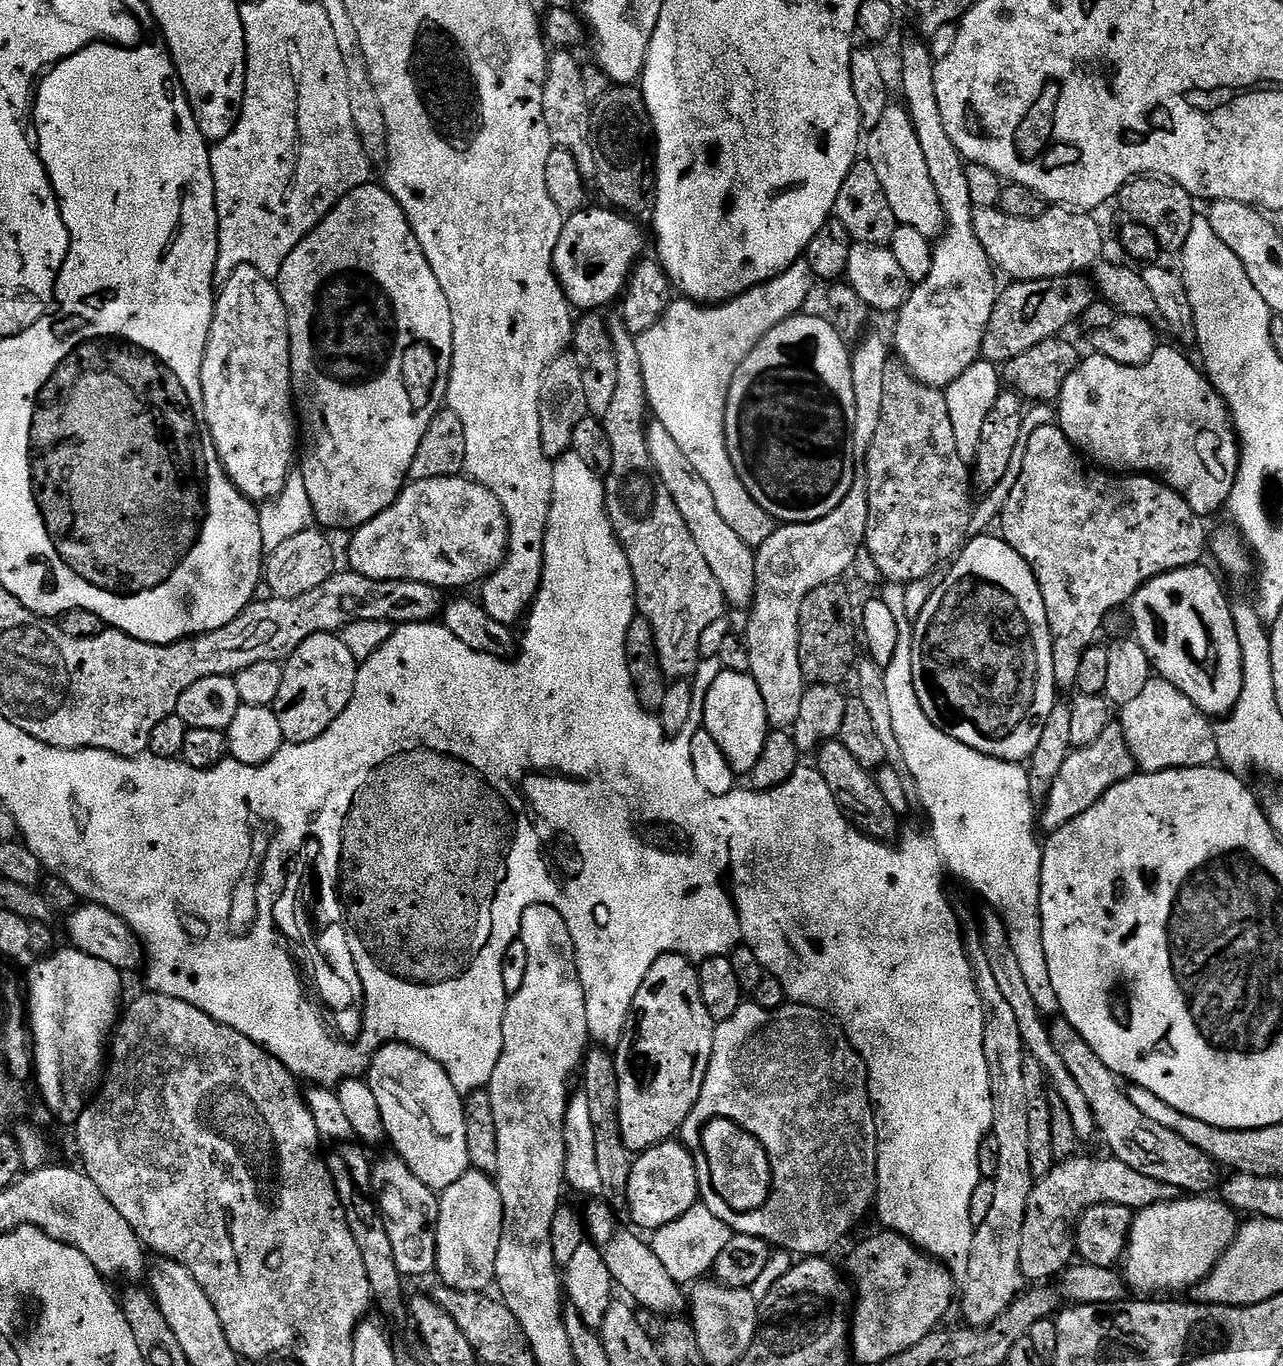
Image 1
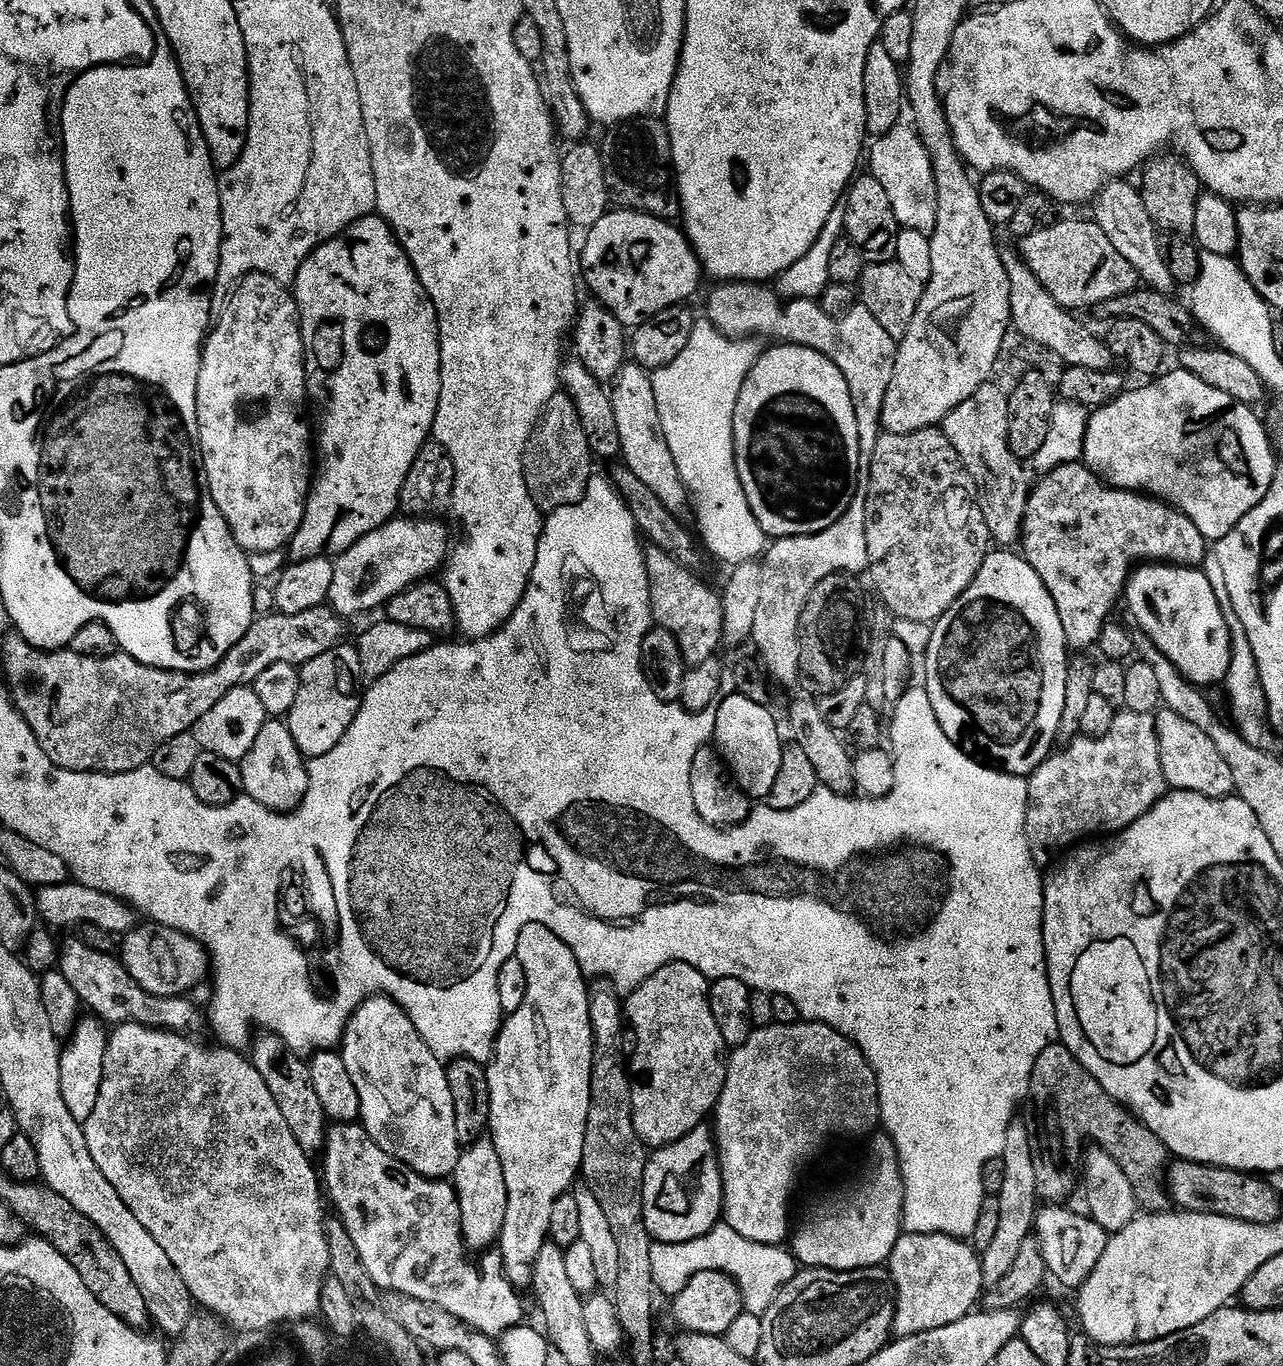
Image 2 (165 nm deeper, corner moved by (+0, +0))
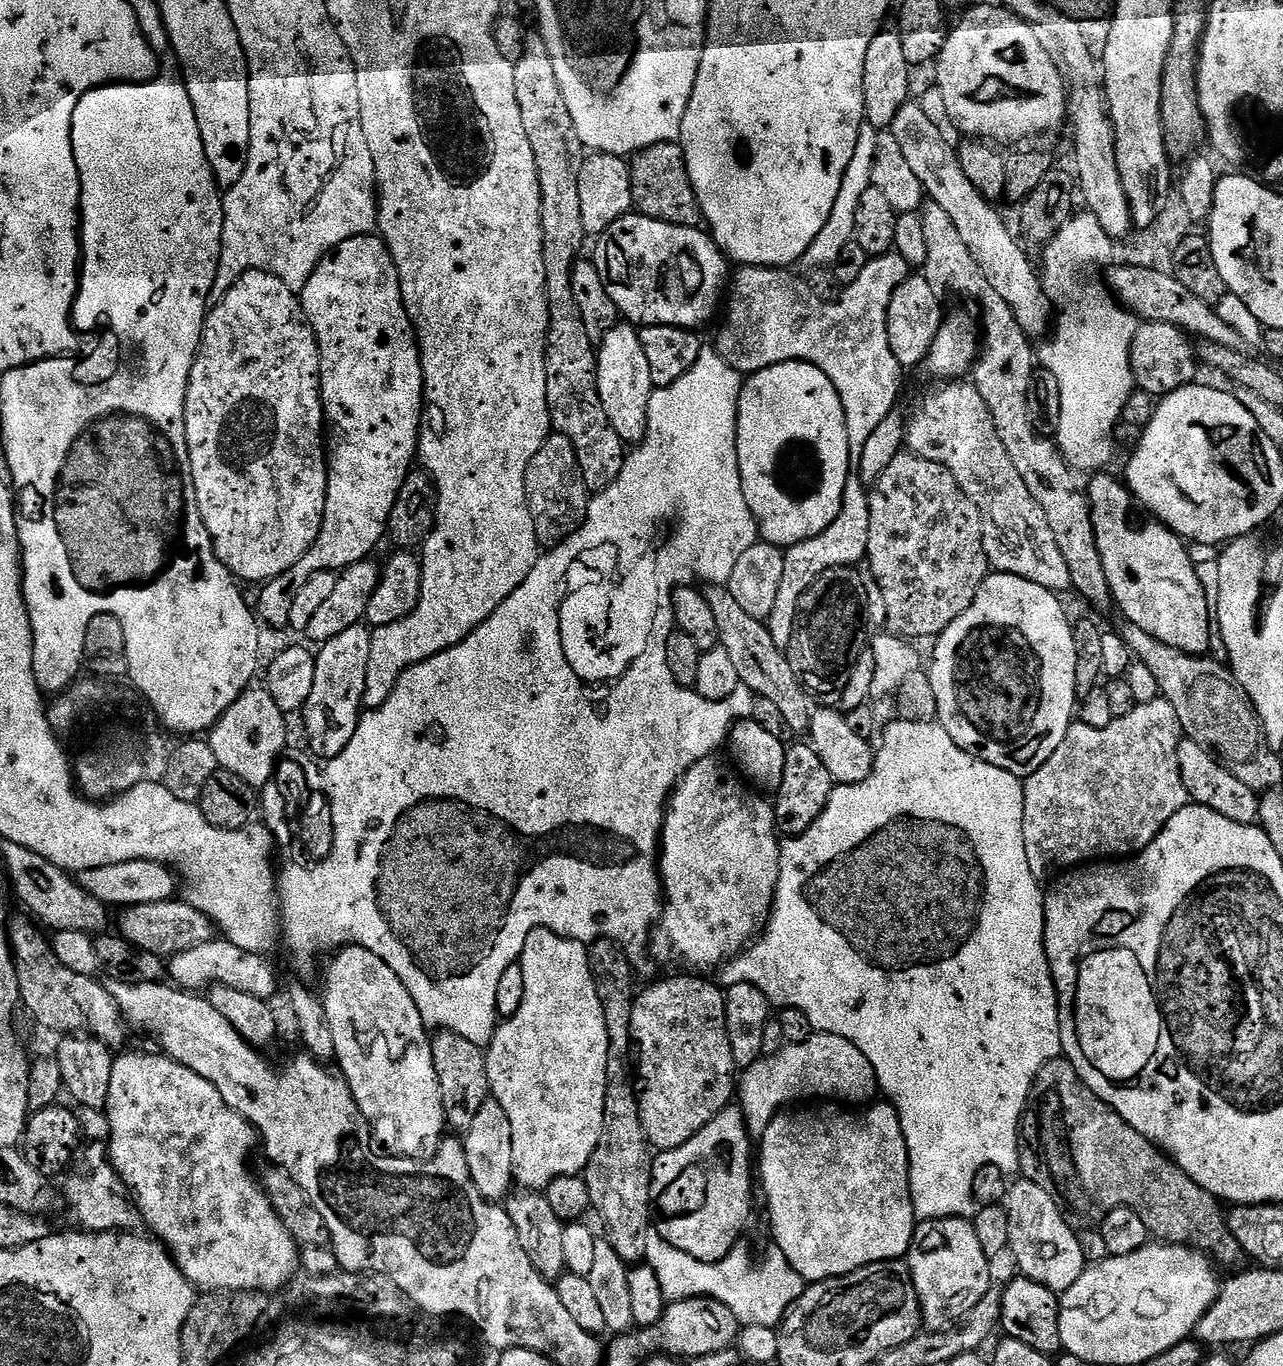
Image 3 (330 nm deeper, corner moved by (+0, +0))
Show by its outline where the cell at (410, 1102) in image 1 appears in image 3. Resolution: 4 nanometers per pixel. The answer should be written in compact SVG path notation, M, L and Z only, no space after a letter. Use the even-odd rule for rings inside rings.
M344 946L336 954L337 956L328 964L328 973L324 976L324 992L322 991L326 1018L330 1022L330 1034L334 1034L335 1063L340 1063L341 1069L339 1068L339 1071L342 1073L344 1079L348 1081L350 1090L354 1094L354 1098L358 1101L360 1113L363 1114L364 1119L374 1129L375 1135L377 1132L384 1139L384 1144L388 1147L385 1149L391 1150L395 1155L405 1158L408 1158L412 1152L424 1152L428 1158L435 1157L436 1147L440 1144L440 1135L443 1134L444 1128L446 1129L446 1121L444 1119L444 1107L442 1106L438 1074L434 1070L430 1032L425 1025L422 1014L418 1010L418 1006L414 1002L410 990L406 990L402 978L398 978L398 974L394 974L394 970L390 970L390 966L386 966L386 962L382 962L382 958L378 958L369 948Z

